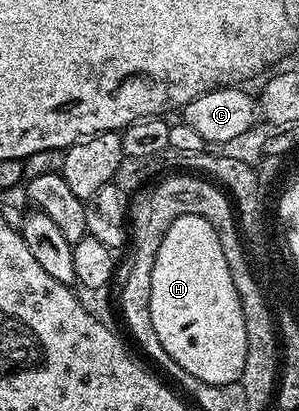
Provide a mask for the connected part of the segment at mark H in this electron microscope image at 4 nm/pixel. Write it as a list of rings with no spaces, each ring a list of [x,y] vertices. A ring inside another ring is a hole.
[[[191,213],[180,215],[180,219],[176,219],[170,224],[168,231],[164,231],[164,239],[160,239],[160,251],[156,251],[156,259],[152,263],[152,303],[150,310],[152,311],[152,324],[156,329],[161,346],[189,374],[196,375],[198,379],[202,379],[204,383],[208,384],[232,384],[241,378],[244,371],[244,355],[248,355],[248,335],[244,335],[244,315],[232,279],[232,271],[228,267],[228,259],[224,259],[224,247],[220,247],[220,235],[216,235],[216,227],[212,227],[212,223],[208,223],[208,219]]]

